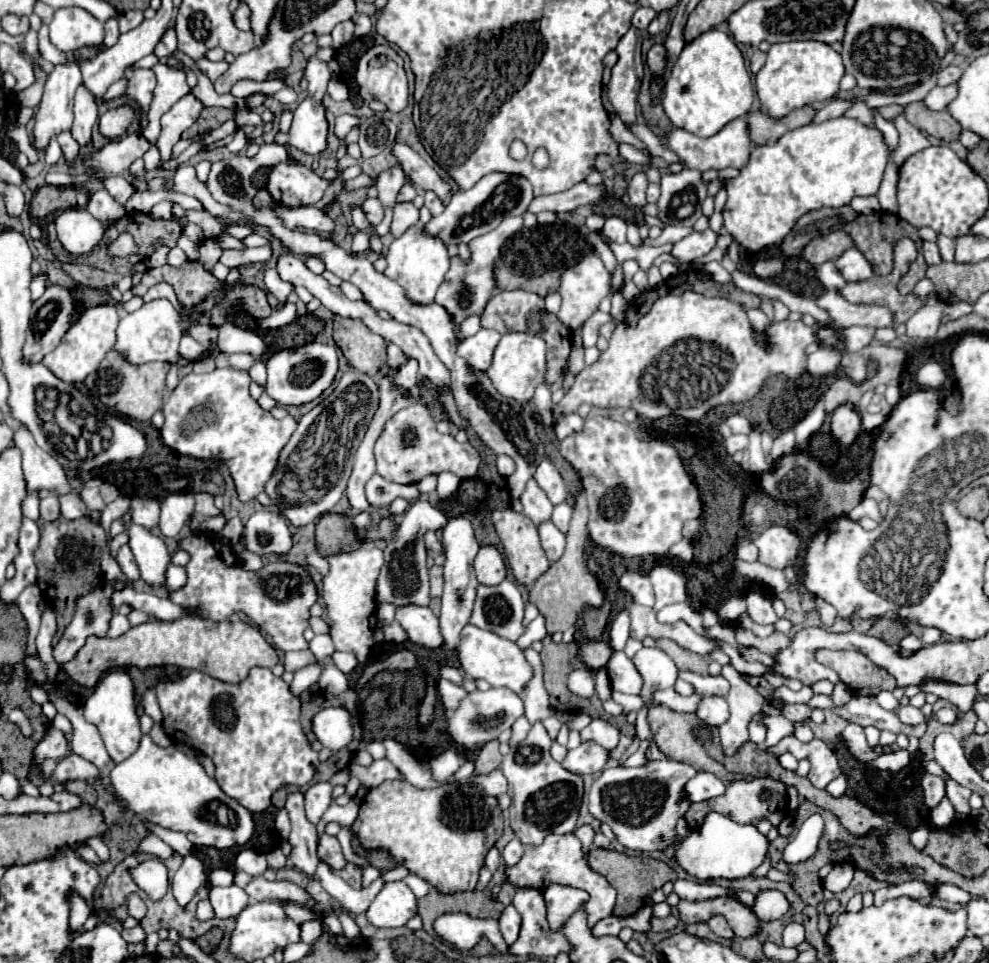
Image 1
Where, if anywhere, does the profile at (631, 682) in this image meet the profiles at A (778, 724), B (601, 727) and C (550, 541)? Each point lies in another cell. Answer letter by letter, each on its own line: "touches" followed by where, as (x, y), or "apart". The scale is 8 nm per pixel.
A: apart
B: apart
C: apart

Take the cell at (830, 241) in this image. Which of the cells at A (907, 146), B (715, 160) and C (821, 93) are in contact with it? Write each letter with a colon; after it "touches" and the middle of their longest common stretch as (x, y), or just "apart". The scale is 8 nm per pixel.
A: apart
B: apart
C: apart

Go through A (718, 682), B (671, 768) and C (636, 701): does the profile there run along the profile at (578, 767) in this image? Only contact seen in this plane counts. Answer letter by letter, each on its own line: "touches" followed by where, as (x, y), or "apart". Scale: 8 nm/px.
A: apart
B: touches (601, 771)
C: apart

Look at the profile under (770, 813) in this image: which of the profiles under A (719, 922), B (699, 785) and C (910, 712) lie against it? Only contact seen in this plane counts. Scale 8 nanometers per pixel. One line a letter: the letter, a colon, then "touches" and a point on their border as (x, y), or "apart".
A: apart
B: touches (713, 797)
C: apart

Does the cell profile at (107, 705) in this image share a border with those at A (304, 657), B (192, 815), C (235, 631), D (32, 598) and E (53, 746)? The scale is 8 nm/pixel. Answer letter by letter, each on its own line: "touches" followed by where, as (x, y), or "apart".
A: apart
B: touches (131, 753)
C: touches (106, 672)
D: apart
E: apart

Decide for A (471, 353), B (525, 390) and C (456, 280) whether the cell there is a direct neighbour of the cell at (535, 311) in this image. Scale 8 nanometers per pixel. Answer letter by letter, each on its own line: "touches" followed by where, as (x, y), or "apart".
A: touches (492, 329)
B: touches (537, 336)
C: touches (487, 302)

